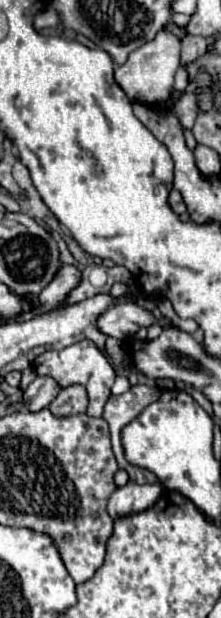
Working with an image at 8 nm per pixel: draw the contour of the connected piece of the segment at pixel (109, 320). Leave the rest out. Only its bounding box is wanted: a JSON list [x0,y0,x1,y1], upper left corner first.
[98,301,172,339]

